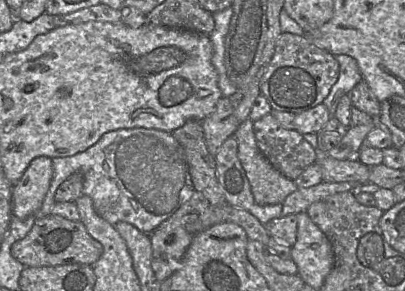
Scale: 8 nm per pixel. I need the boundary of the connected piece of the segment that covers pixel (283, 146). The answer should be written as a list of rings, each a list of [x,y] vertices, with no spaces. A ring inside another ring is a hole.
[[[272,113],[253,125],[259,150],[276,170],[293,181],[320,156],[301,133],[283,128]]]

